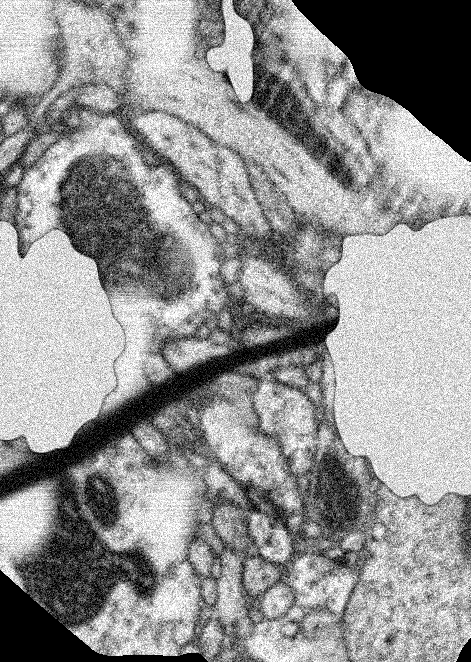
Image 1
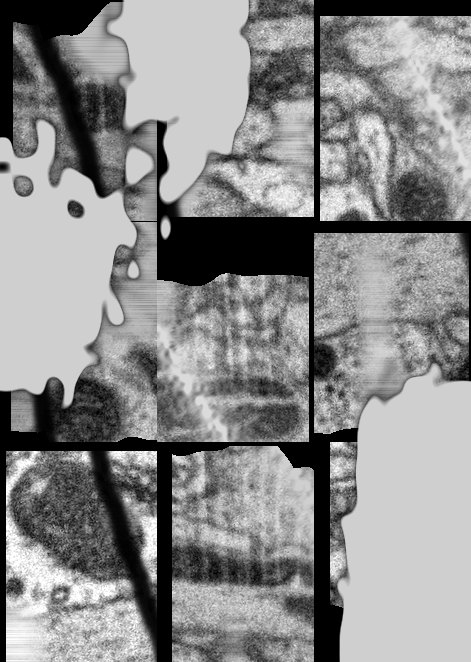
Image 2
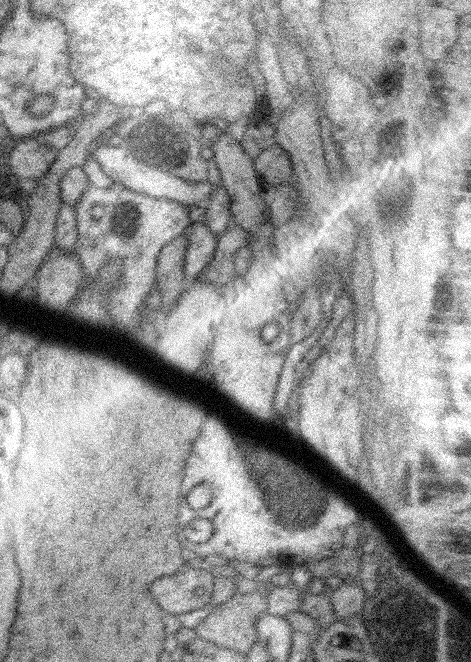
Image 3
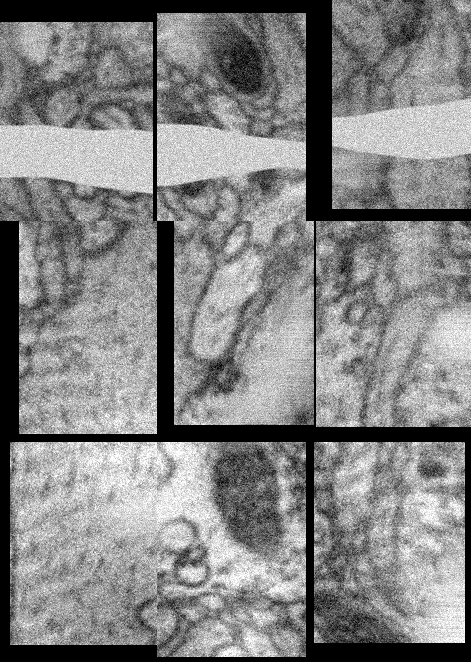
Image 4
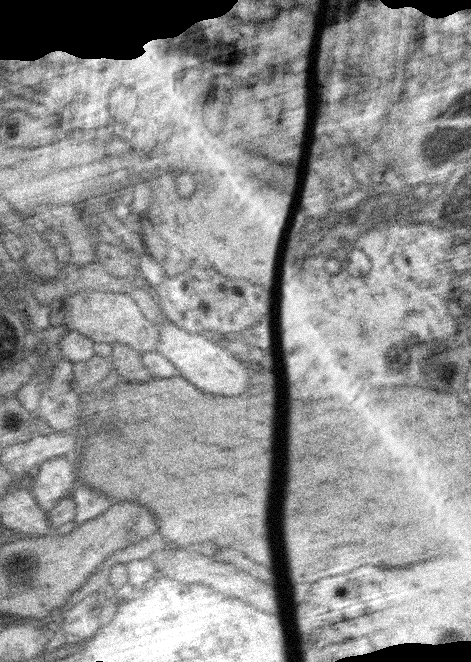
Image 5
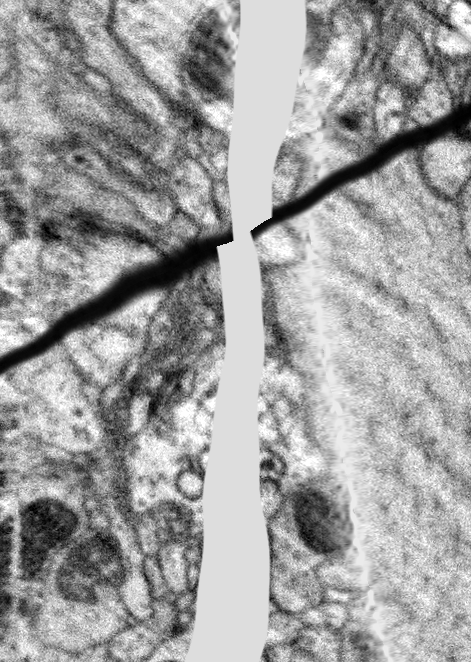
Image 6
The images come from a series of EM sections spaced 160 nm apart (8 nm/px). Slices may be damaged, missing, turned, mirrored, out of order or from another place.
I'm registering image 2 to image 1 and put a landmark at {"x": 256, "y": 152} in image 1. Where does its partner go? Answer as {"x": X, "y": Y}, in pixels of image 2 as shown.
{"x": 118, "y": 167}

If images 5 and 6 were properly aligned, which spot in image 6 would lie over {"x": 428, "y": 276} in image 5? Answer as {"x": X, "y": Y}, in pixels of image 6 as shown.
{"x": 164, "y": 531}

